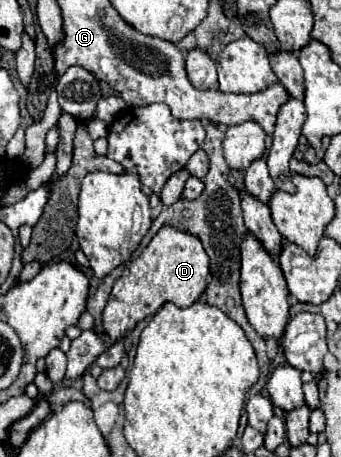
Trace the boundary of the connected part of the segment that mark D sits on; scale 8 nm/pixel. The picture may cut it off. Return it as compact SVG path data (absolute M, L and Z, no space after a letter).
M162 226L142 254L130 262L128 272L116 280L104 308L106 334L112 340L118 340L140 320L158 312L158 308L162 308L166 302L174 302L178 308L188 308L206 290L208 274L210 260L200 238L174 226Z

